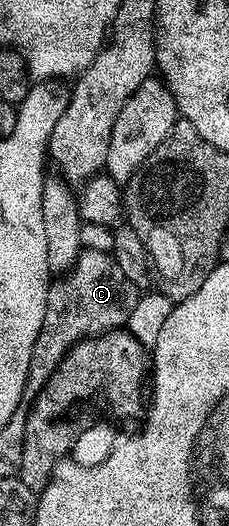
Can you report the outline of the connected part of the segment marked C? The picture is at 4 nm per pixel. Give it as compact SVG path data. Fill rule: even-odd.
M82 249L77 263L64 277L50 285L43 328L39 332L39 340L35 340L35 352L31 352L25 398L36 398L55 372L56 366L77 342L105 334L108 330L122 329L131 316L138 297L138 287L123 274L112 253Z

